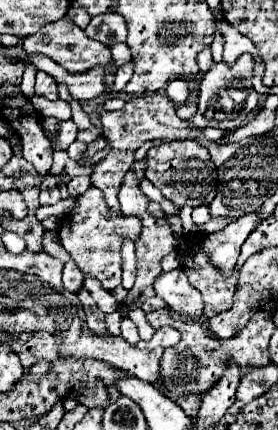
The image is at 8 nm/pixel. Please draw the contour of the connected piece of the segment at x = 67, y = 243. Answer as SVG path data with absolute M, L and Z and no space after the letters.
M90 186L82 196L78 196L74 210L62 222L60 244L66 248L66 252L72 256L72 260L78 264L78 268L84 274L98 278L106 290L112 290L112 288L120 286L122 238L136 240L136 234L140 234L140 220L124 218L122 214L118 214L118 216L110 214L110 210L104 202L104 194L100 194L100 190Z

